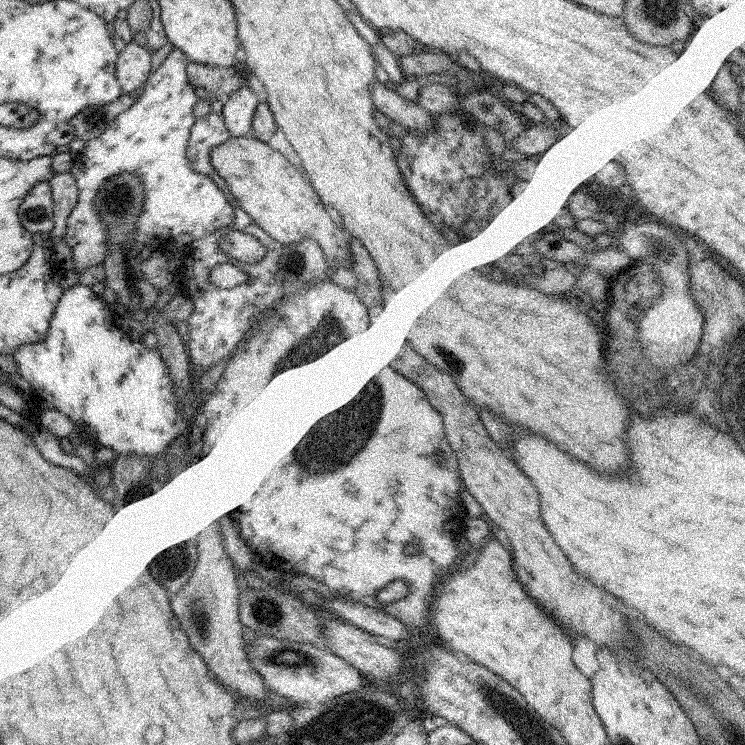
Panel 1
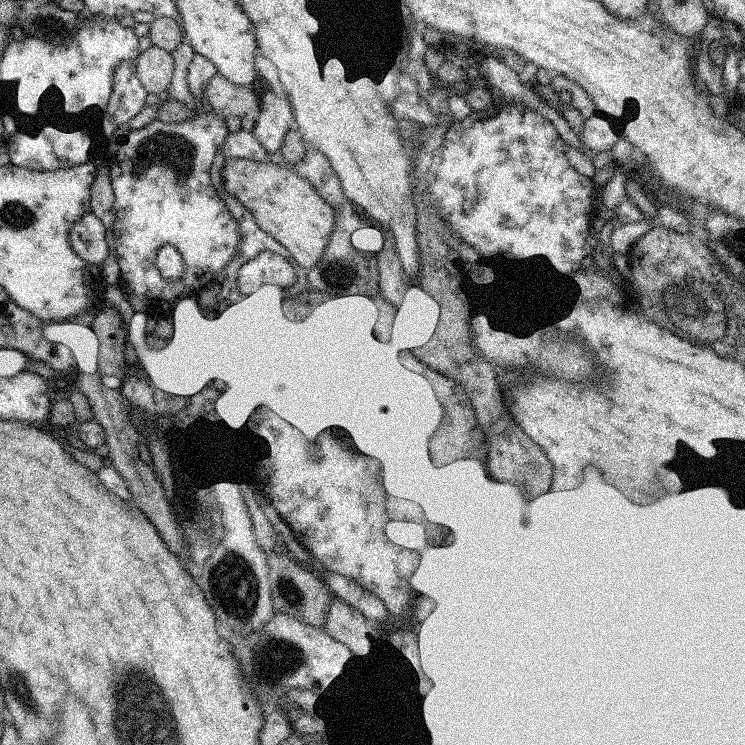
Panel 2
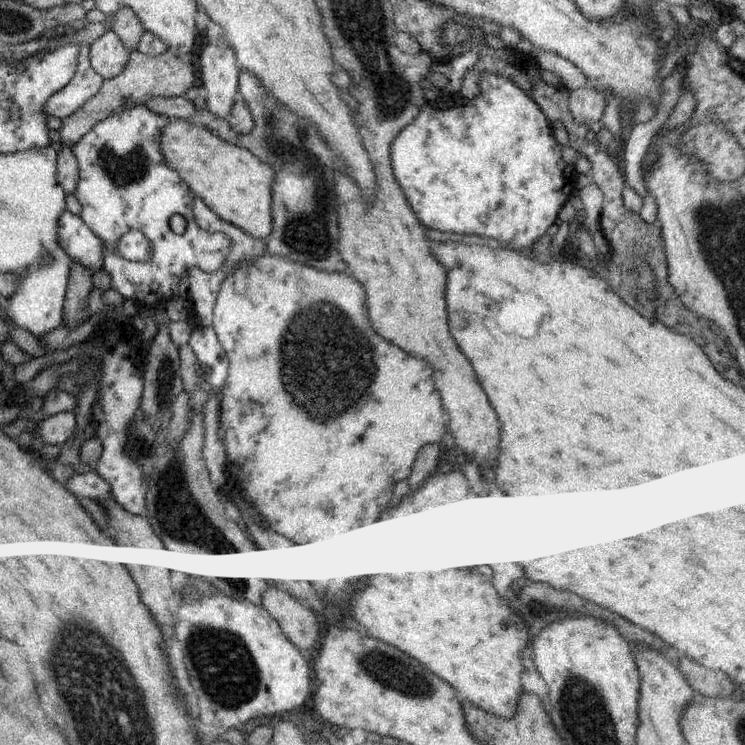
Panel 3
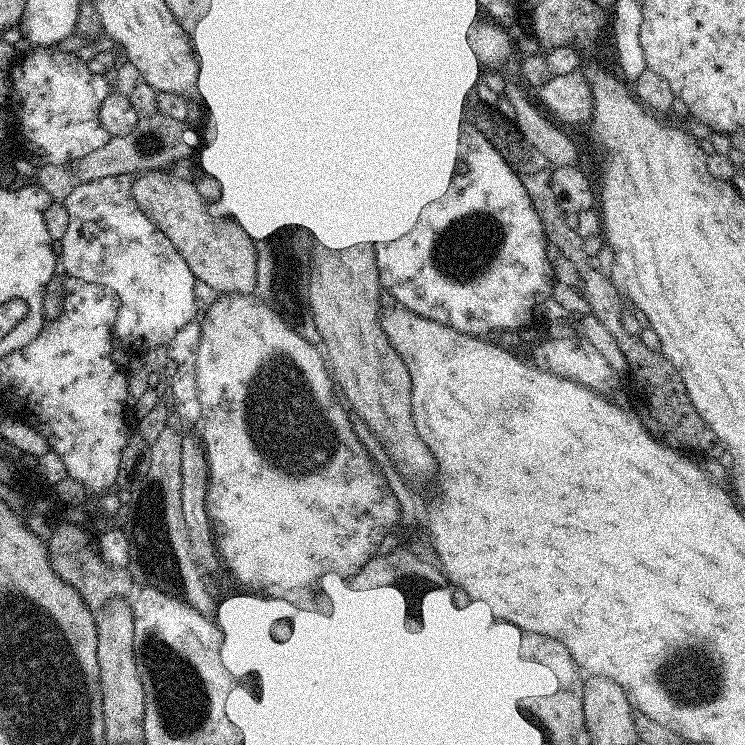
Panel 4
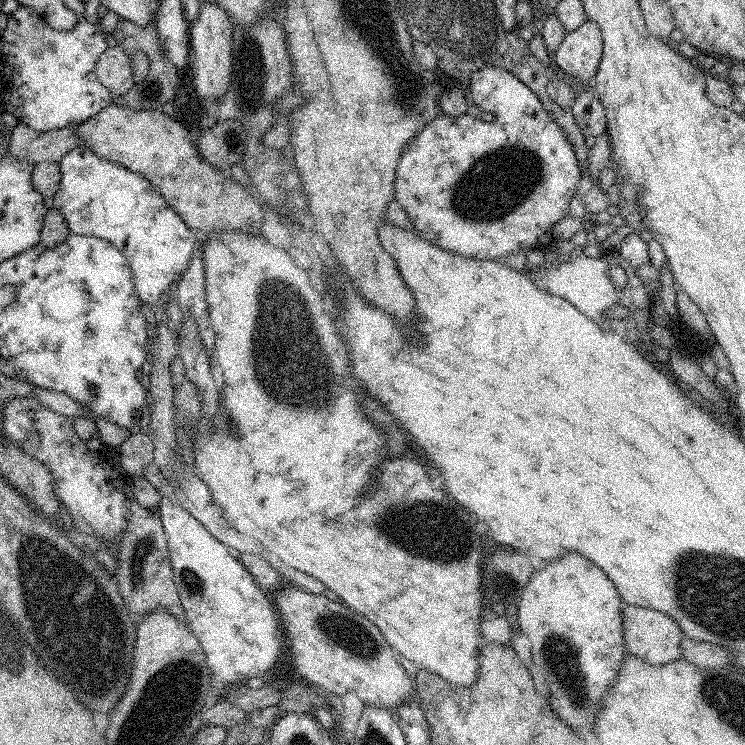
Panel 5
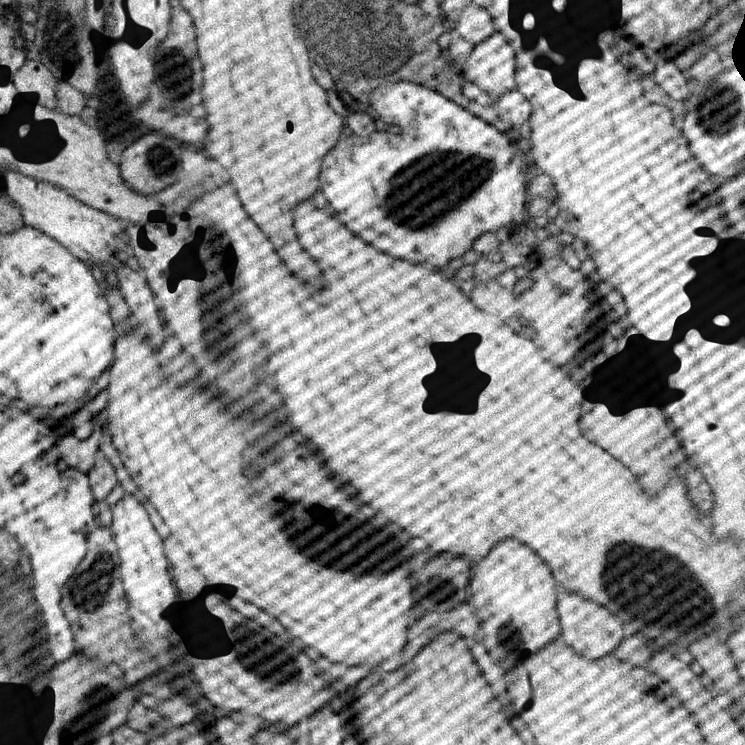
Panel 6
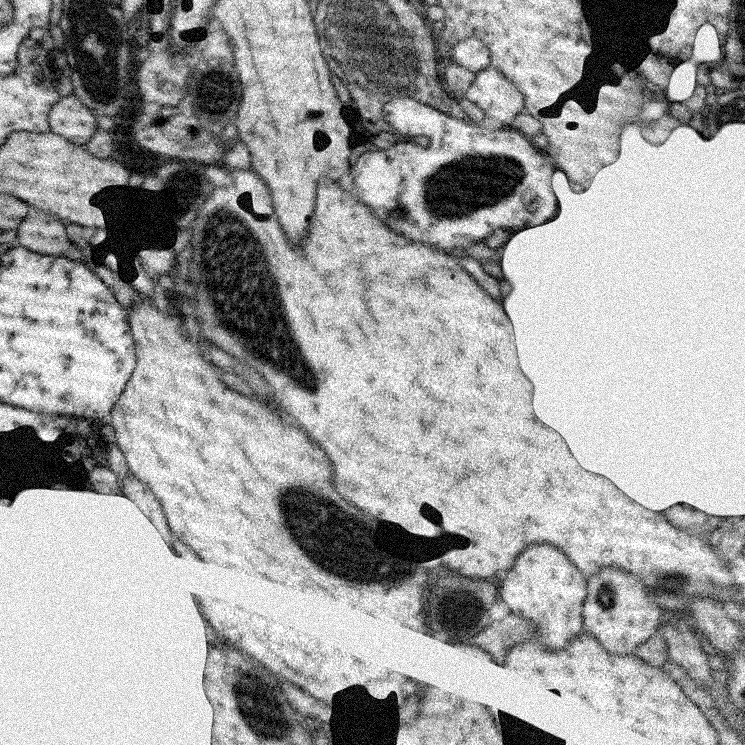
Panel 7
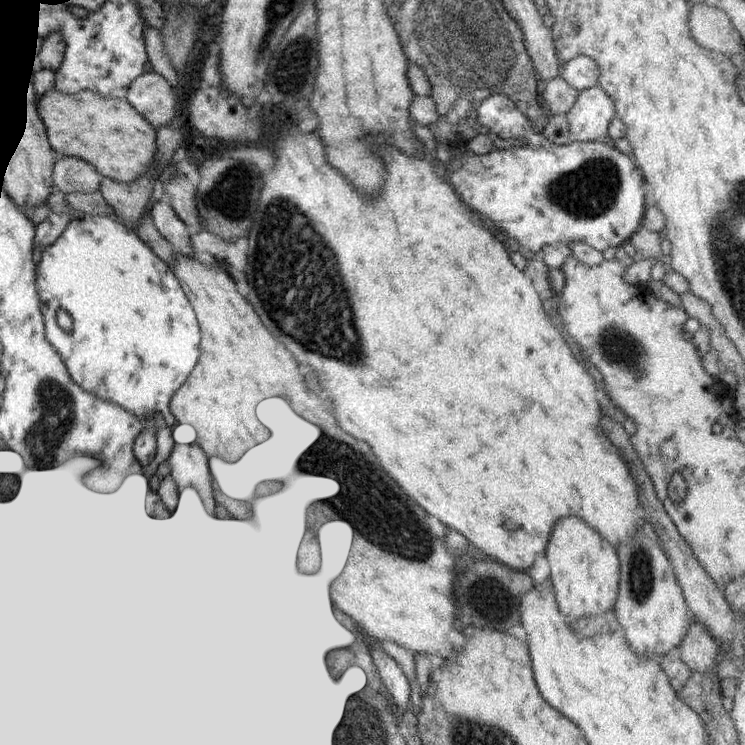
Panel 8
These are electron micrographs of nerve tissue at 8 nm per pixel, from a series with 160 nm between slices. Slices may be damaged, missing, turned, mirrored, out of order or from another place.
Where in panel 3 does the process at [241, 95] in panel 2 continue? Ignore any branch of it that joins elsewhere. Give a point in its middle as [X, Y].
[144, 78]

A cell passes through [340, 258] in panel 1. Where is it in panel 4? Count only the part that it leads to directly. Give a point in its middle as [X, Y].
[217, 252]

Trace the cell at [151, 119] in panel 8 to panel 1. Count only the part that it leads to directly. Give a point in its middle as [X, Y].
[134, 65]

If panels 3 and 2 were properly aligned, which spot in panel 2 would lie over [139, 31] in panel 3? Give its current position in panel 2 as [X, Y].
[183, 48]

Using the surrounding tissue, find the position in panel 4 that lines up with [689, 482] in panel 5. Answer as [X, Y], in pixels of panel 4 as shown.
[661, 545]

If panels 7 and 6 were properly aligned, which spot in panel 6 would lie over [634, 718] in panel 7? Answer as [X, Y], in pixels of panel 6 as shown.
[597, 709]

